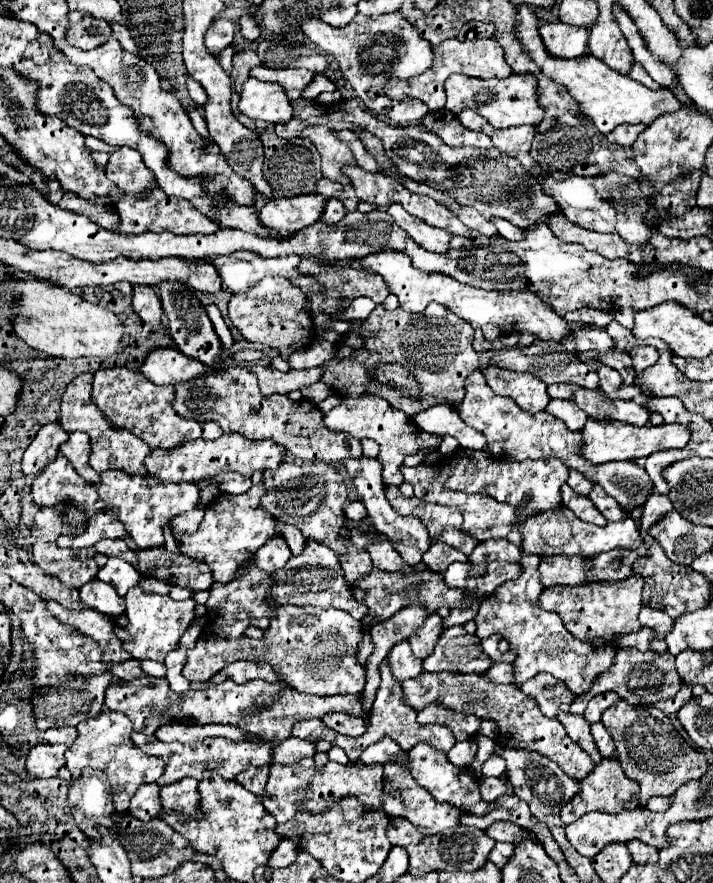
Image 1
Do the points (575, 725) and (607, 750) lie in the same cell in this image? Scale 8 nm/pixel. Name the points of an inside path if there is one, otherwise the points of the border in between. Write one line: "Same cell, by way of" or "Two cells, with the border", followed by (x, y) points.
Two cells, with the border (590, 725), (593, 738), (595, 739), (595, 744), (597, 745), (597, 748), (599, 749), (602, 758)

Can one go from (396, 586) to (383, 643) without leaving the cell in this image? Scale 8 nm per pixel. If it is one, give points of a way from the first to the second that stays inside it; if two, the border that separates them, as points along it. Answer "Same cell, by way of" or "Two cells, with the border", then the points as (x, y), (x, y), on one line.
Two cells, with the border (372, 625), (377, 625), (379, 622), (391, 619), (395, 612), (413, 604), (423, 605), (430, 613)

